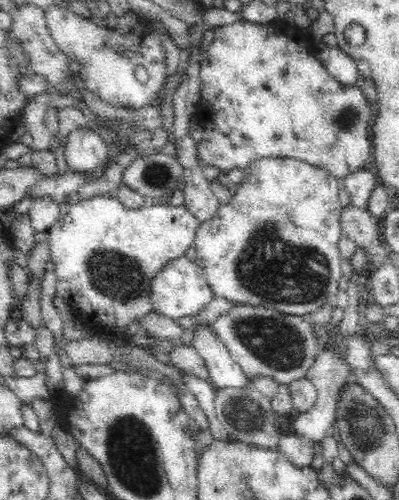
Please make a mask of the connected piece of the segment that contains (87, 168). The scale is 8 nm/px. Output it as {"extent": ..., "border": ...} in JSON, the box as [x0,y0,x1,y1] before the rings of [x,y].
{"extent":[63,127,111,174],"border":[[[88,127],[71,131],[63,139],[65,165],[75,174],[95,174],[111,161],[109,145]]]}

